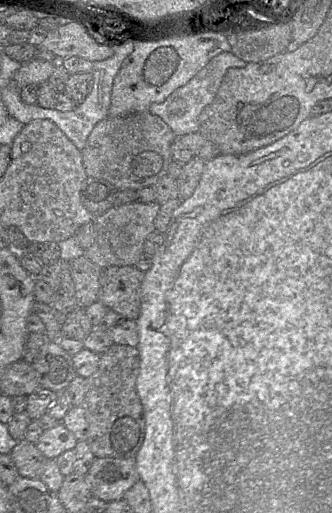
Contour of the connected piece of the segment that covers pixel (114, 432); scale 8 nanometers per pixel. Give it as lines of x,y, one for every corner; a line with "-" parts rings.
113,344
101,354
98,370
88,379
83,407
89,425
87,442
96,458
136,458
144,442
146,419
137,391
139,369
138,347

